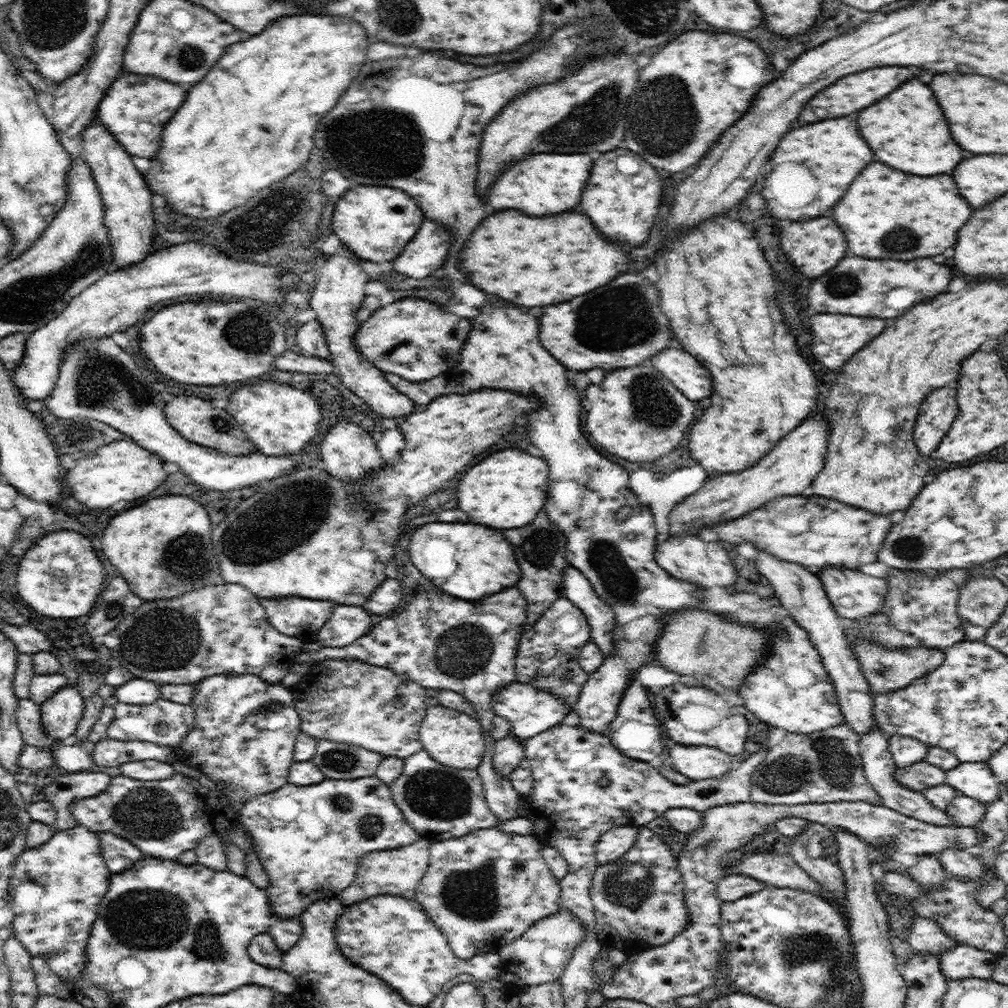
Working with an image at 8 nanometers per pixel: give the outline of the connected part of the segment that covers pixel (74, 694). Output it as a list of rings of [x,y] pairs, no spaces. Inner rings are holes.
[[[65,686],[41,705],[42,726],[52,739],[64,740],[75,734],[84,713],[84,698],[78,690]]]

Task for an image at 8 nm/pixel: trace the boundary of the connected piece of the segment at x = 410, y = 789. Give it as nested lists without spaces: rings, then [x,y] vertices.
[[[423,748],[403,759],[402,774],[390,790],[408,824],[421,838],[431,843],[458,838],[499,824],[498,817],[488,808],[477,769],[445,767]]]

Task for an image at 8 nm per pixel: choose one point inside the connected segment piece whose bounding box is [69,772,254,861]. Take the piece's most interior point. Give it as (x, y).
(164, 818)

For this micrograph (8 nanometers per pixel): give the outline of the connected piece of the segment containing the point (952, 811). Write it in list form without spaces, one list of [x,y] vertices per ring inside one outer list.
[[[956,794],[952,802],[945,808],[948,816],[951,818],[951,824],[955,827],[976,826],[986,814],[986,803],[981,800]]]

